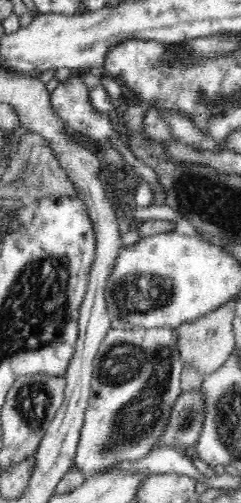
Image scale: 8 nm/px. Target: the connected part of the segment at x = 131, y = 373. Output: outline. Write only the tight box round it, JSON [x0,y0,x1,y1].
[74,328,183,475]

